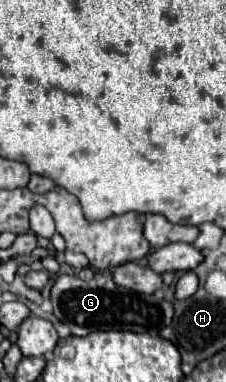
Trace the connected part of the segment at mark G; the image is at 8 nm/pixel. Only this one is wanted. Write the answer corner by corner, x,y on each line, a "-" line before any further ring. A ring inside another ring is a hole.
96,272
90,282
84,282
72,274
58,274
52,286
52,304
56,318
64,322
74,336
86,336
96,330
130,330
158,336
160,330
168,326
174,316
174,308
170,302
126,290
114,284
108,272

